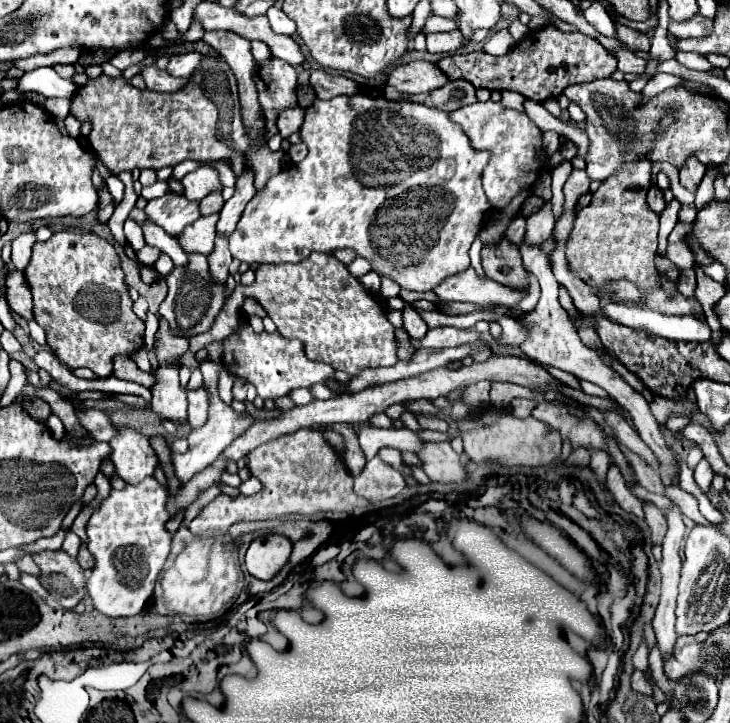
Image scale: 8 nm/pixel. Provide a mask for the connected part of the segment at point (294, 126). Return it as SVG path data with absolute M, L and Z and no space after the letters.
M298 105L280 111L280 115L278 115L278 123L276 123L280 135L286 139L286 137L290 137L292 133L296 133L296 131L300 129L302 119L304 119L304 109L298 107Z

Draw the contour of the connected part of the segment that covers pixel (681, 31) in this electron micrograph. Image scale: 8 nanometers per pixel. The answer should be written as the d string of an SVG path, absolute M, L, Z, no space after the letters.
M696 13L692 19L686 19L684 23L668 23L668 31L676 35L678 39L688 39L688 37L706 37L712 31L712 21Z

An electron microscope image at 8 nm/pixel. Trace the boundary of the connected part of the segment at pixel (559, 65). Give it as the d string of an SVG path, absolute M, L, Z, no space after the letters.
M554 25L532 29L522 41L518 41L510 53L494 57L484 51L466 55L448 55L436 63L450 79L466 79L474 87L508 89L524 95L526 99L546 101L558 97L568 85L586 83L602 77L610 77L617 69L617 60L596 39L582 33L564 33Z

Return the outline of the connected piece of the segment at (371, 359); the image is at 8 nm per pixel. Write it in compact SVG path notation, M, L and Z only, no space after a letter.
M316 251L312 255L308 255L306 259L302 259L300 263L260 265L256 269L256 281L250 287L238 285L234 289L234 293L228 297L222 311L218 313L212 329L208 333L189 338L189 350L192 353L195 354L198 349L208 347L208 343L212 343L212 341L224 340L234 332L234 329L238 328L239 313L237 312L242 310L244 297L256 299L266 309L266 313L272 317L272 321L276 323L282 337L302 341L304 351L306 351L308 359L312 359L312 361L328 363L334 369L344 371L348 375L356 375L364 367L380 367L380 365L386 367L386 365L394 365L398 361L396 347L394 347L394 325L386 319L384 305L376 297L372 297L368 291L364 291L360 281L348 273L346 265L342 265L332 255L316 253Z

